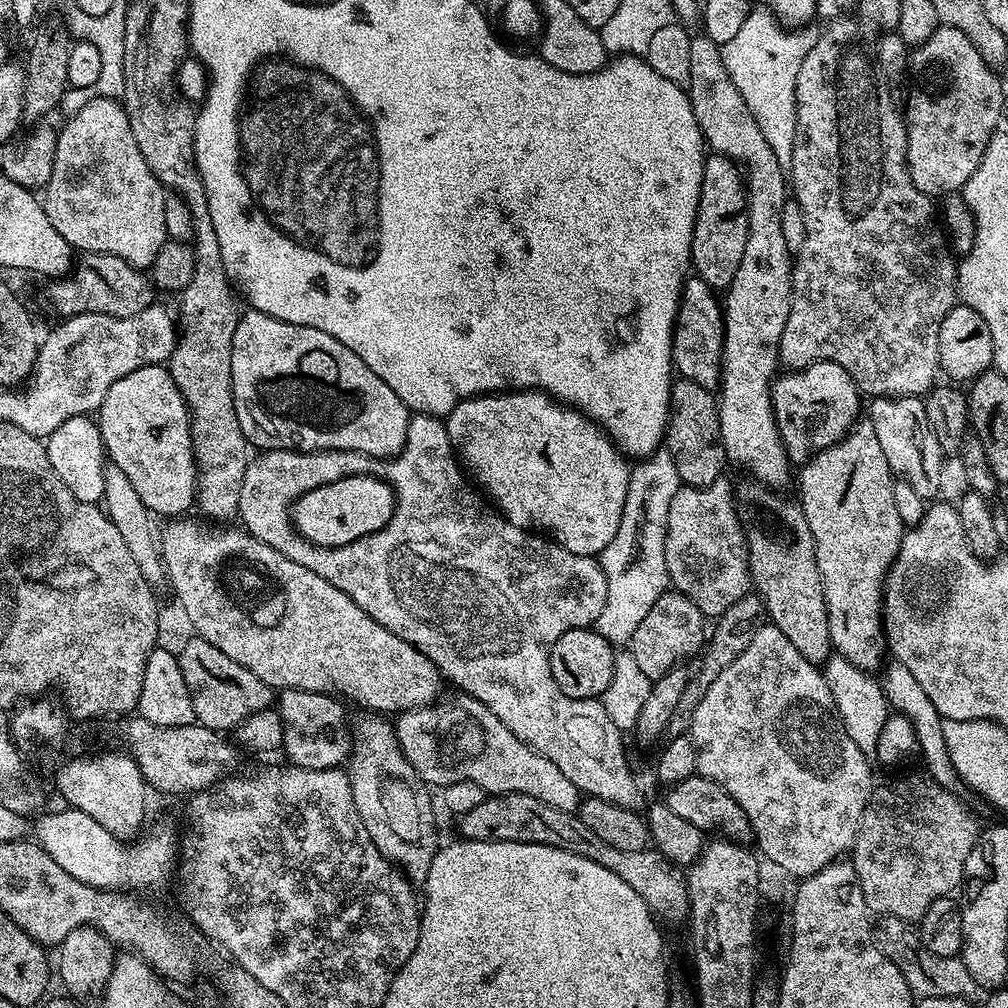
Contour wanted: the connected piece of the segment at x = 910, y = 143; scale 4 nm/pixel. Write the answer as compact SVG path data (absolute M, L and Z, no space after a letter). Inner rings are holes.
M939 27L936 33L925 44L917 44L910 52L910 76L916 79L916 85L908 96L908 109L902 115L907 127L906 154L908 155L908 173L927 196L947 198L959 193L964 183L978 170L978 162L982 162L982 154L986 150L986 142L1001 127L1000 115L1004 112L1004 88L996 77L997 69L987 64L982 54L962 34L962 30ZM928 80L932 84L940 83L941 92L928 92Z

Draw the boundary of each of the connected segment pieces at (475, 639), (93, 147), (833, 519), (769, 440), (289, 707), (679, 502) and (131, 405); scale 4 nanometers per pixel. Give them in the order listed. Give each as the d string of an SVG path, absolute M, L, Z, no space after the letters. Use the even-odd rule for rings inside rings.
M423 414L413 415L408 422L408 434L404 449L391 458L348 450L301 452L290 448L269 448L253 455L252 460L246 466L246 478L242 478L238 520L248 535L258 542L266 542L266 546L274 546L274 550L278 550L278 554L286 554L286 558L290 558L290 562L298 562L298 566L306 566L306 570L314 570L314 574L322 574L322 578L326 578L326 582L338 586L338 590L342 590L342 594L349 596L363 612L370 614L370 618L374 618L374 622L378 622L378 626L386 626L386 630L390 630L390 634L398 634L398 638L402 638L402 642L410 642L410 646L414 646L426 658L430 658L430 662L434 662L434 666L447 683L449 680L450 683L457 684L460 687L457 689L463 695L473 696L475 700L486 705L508 727L510 734L514 734L524 744L529 744L538 754L550 758L550 762L554 762L554 766L558 766L558 770L562 770L562 774L566 774L566 778L570 778L570 782L574 782L576 789L585 797L602 798L606 802L614 802L623 808L635 810L640 808L640 784L636 781L631 766L628 765L628 756L624 753L624 740L620 737L623 736L622 730L618 726L614 726L614 722L610 722L610 714L606 714L603 703L599 699L583 700L562 694L562 690L558 686L558 682L554 682L554 674L550 670L552 644L558 642L558 638L562 638L562 634L566 634L566 630L593 627L598 614L602 612L602 606L606 604L606 576L602 574L599 559L595 556L570 554L570 550L566 550L555 540L543 534L519 528L509 522L466 479L465 473L458 463L458 457L452 450L447 423L441 417ZM343 476L377 476L379 480L385 480L396 494L396 509L390 522L382 530L378 530L366 538L358 538L358 542L350 542L341 548L320 548L304 539L297 532L296 526L292 522L290 509L300 497L306 495L312 488L316 488L320 484L338 482Z
M97 94L93 100L86 101L77 110L76 117L73 120L66 121L64 129L61 127L57 131L54 170L50 174L48 187L43 189L42 203L46 210L46 218L50 218L50 222L58 230L58 234L62 234L62 238L66 238L68 244L71 244L73 249L79 250L81 253L114 254L118 258L130 262L136 268L148 270L151 269L154 258L158 258L158 250L162 250L165 240L169 239L168 227L166 226L166 206L168 205L166 189L161 184L160 179L152 172L146 158L142 156L142 150L138 148L138 142L134 142L134 134L130 130L130 118L126 114L123 103L119 99L103 94Z
M861 419L844 439L824 452L817 452L799 469L798 484L799 480L798 503L804 509L806 522L810 522L810 534L814 534L816 561L822 578L835 655L846 658L854 666L858 666L858 670L875 673L875 668L879 669L885 663L884 656L886 657L882 623L884 578L898 554L906 523L900 517L900 508L896 505L892 468L886 462L886 454L882 454L882 446L878 446L878 434L874 434L871 419Z
M703 34L693 35L690 42L690 78L686 91L707 147L717 156L736 161L746 177L746 246L742 250L742 262L738 262L738 274L734 274L722 300L724 349L718 385L722 446L729 465L745 468L748 471L745 473L757 484L784 490L791 480L793 483L794 465L788 459L774 418L772 385L778 376L782 330L786 330L792 305L794 260L782 234L782 206L790 199L786 168L780 165L778 153L770 150L770 142L762 138L758 122L754 122L738 86L731 81L721 45Z
M286 688L279 693L278 711L284 731L282 752L283 755L288 755L289 765L310 770L326 770L347 765L352 754L352 737L350 720L348 724L348 716L344 713L343 706L345 707L335 695L327 692Z
M720 477L702 488L683 485L668 512L664 542L669 583L699 606L706 618L717 618L751 589L748 547L736 514L732 482Z
M147 364L134 370L134 374L126 374L126 378L118 378L106 393L98 423L107 457L130 478L130 486L138 490L138 498L146 502L149 511L160 518L180 518L188 507L196 504L198 469L192 452L192 417L188 414L187 401L164 364Z

